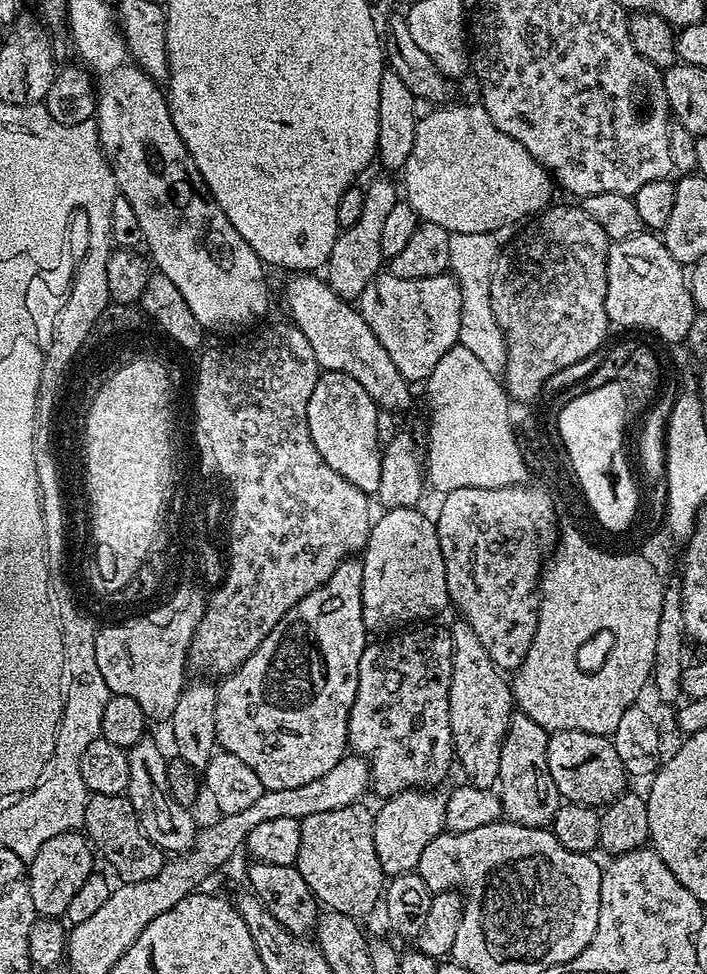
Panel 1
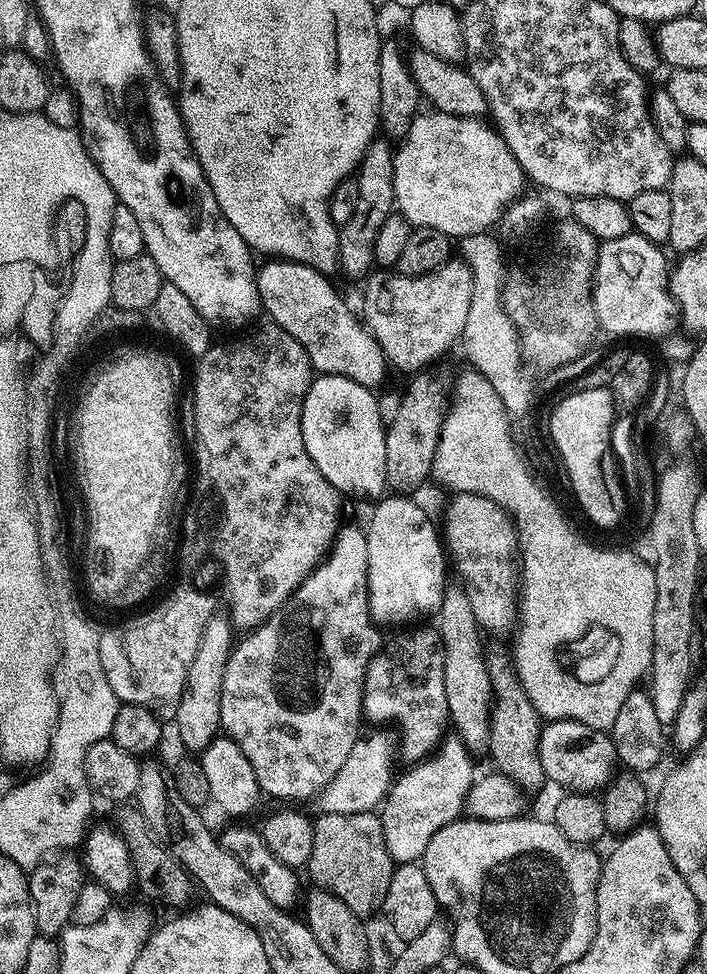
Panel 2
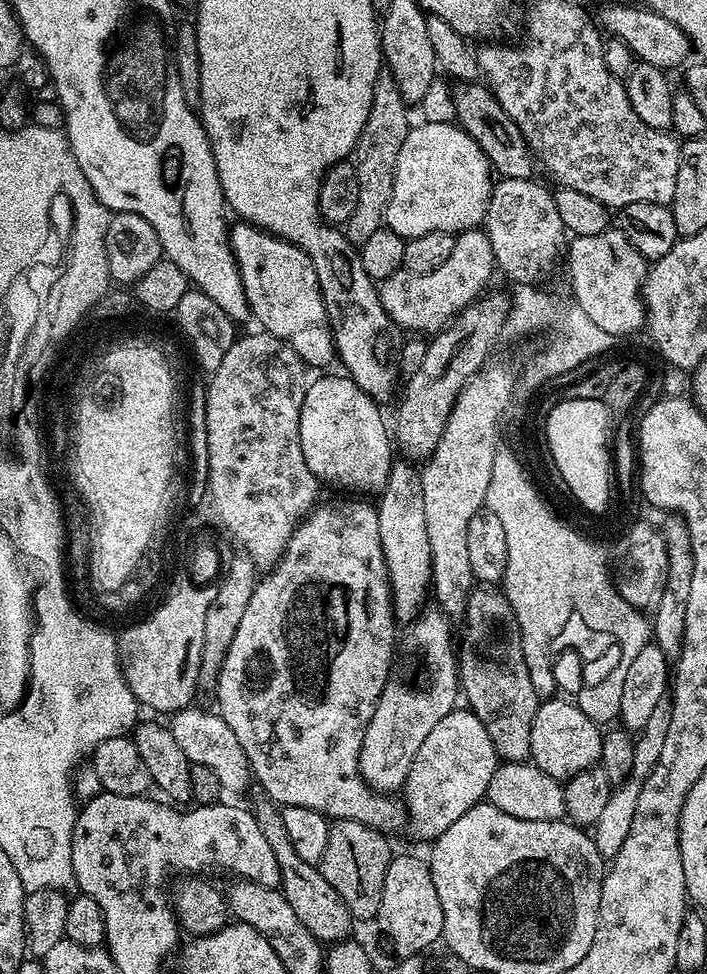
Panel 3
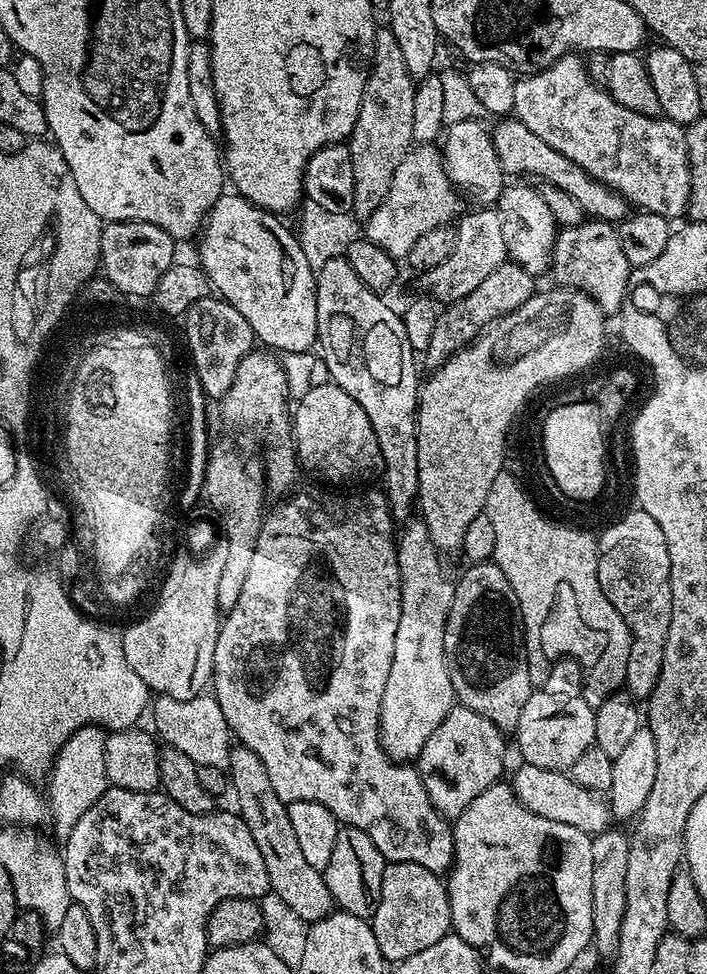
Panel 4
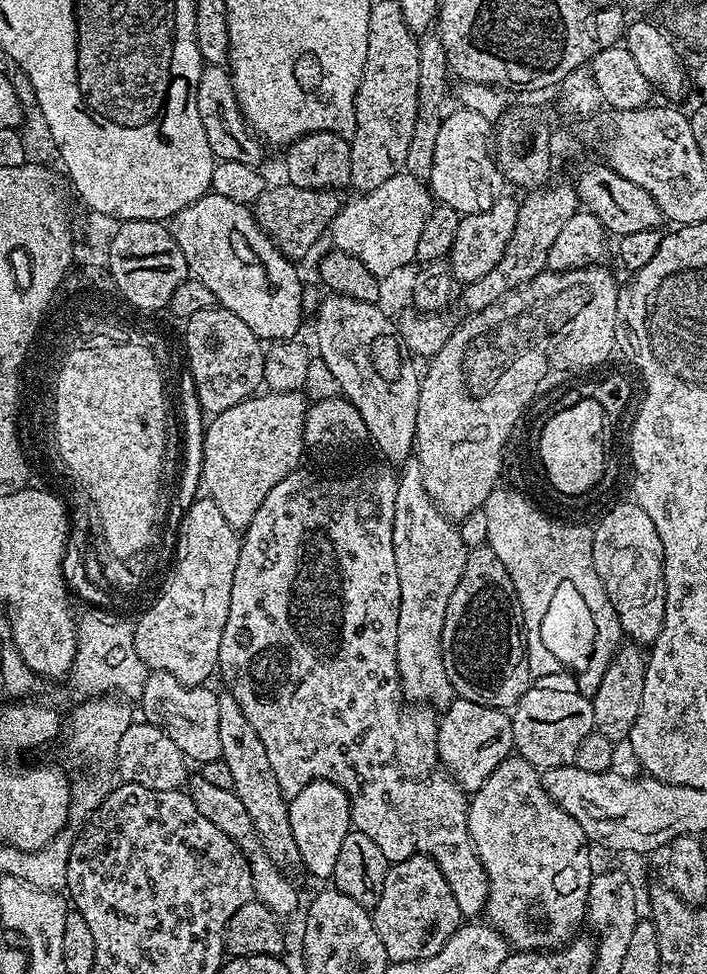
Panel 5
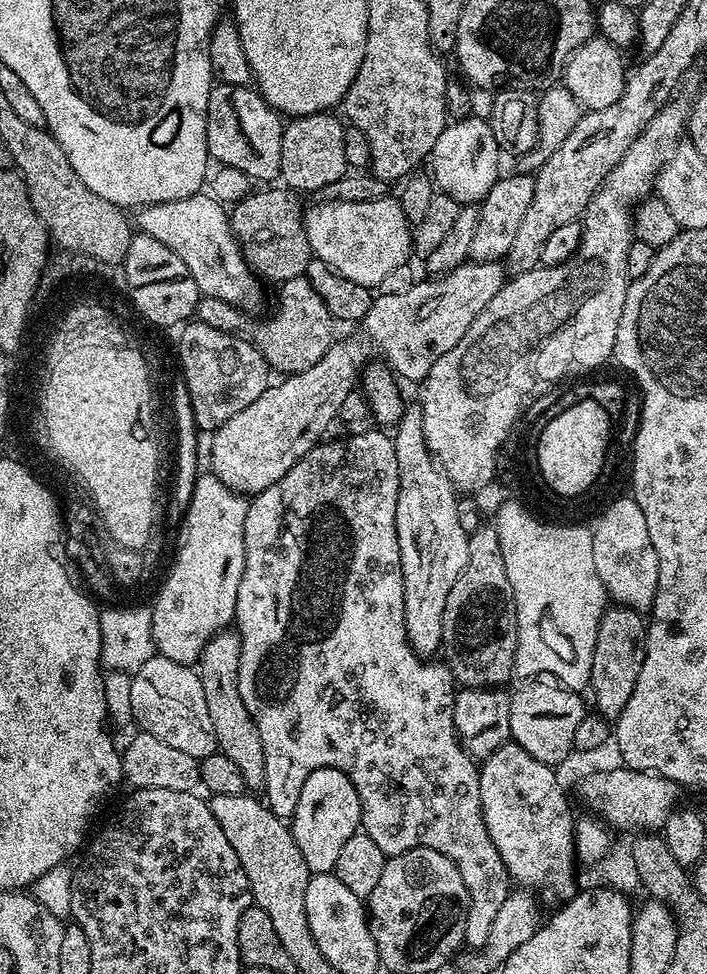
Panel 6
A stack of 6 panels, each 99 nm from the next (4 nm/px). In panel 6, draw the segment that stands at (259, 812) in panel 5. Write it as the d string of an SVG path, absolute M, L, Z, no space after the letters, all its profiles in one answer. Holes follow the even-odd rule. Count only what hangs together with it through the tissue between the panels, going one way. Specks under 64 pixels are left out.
M221 630L210 638L202 650L198 661L198 671L202 682L202 691L206 693L206 710L210 710L210 723L214 726L216 747L242 773L244 787L248 790L260 790L266 778L266 754L262 750L262 734L238 694L238 658L240 657L240 638L235 631Z

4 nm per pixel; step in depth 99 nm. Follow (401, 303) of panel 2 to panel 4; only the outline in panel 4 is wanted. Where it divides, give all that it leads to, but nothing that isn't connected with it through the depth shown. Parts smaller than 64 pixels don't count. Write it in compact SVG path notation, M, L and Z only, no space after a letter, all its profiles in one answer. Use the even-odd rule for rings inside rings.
M480 206L476 210L477 212L468 212L465 216L463 213L459 217L455 225L454 254L450 254L450 258L446 258L442 266L434 266L434 270L419 277L420 284L424 287L421 289L441 305L447 306L455 300L466 298L470 290L474 290L493 270L498 270L498 266L502 266L509 259L497 209Z

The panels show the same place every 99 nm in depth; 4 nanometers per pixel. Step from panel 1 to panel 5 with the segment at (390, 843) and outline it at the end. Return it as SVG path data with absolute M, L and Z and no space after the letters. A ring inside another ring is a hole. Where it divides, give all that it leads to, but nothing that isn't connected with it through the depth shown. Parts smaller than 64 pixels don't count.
M453 699L443 709L438 727L434 732L434 752L439 763L450 773L453 780L471 794L479 790L482 782L498 770L500 763L513 755L512 717L503 708L482 706L478 702Z

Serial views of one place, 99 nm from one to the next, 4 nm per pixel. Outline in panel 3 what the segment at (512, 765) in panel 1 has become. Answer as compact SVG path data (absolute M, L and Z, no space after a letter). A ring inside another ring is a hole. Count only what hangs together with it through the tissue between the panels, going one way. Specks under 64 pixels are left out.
M496 586L473 587L468 605L464 611L462 627L458 636L464 641L458 644L458 671L460 673L459 691L468 701L467 707L486 726L486 734L490 734L490 742L494 742L494 750L501 761L527 761L532 755L530 750L530 726L534 722L534 714L538 697L534 685L530 682L530 672L526 668L524 647L520 641L520 627L514 610L508 604L503 591Z

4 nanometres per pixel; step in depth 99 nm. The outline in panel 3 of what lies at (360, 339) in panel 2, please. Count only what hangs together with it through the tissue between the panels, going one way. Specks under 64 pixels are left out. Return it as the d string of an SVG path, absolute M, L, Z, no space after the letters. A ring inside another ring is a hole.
M236 222L231 225L230 239L232 253L242 278L242 286L246 290L248 311L254 317L261 329L284 340L291 346L309 369L324 368L337 355L336 347L332 340L331 326L328 324L324 295L318 286L318 274L310 262L308 253L303 252L297 244L273 236L271 232L264 232L247 222Z

